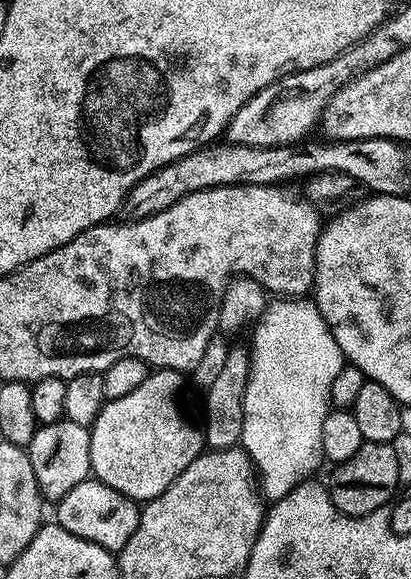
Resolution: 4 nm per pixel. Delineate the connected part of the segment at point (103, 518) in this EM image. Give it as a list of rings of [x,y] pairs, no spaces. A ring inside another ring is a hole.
[[[94,476],[70,488],[70,492],[59,498],[55,506],[55,521],[62,528],[66,528],[66,532],[74,532],[74,536],[90,540],[113,552],[126,548],[126,540],[130,540],[130,536],[134,536],[134,528],[138,528],[141,511],[141,507],[134,499],[102,484]]]

